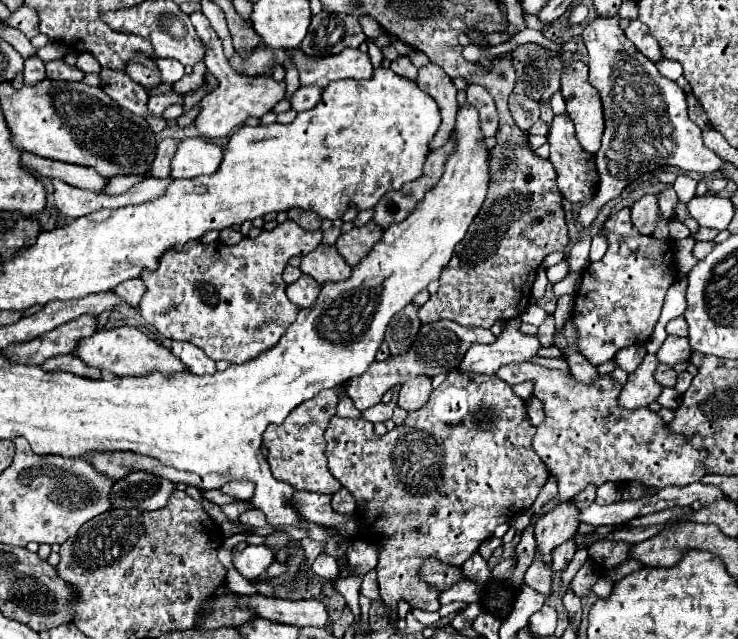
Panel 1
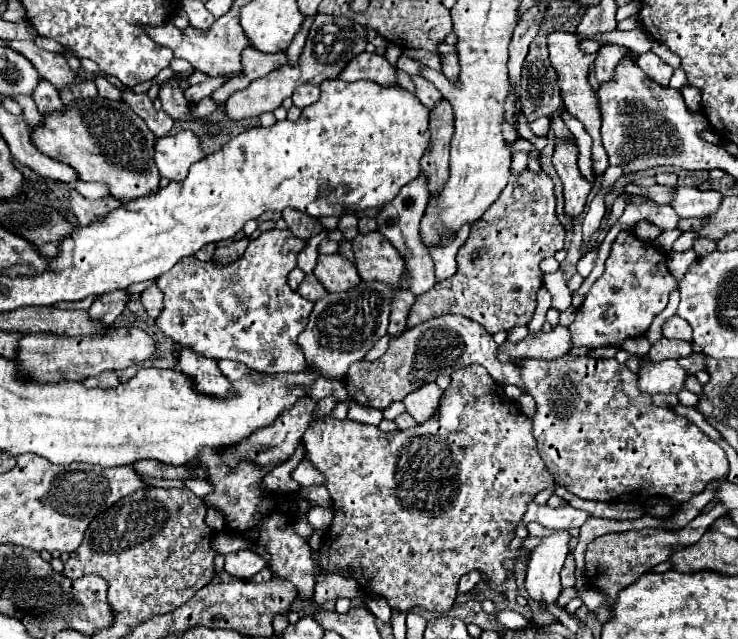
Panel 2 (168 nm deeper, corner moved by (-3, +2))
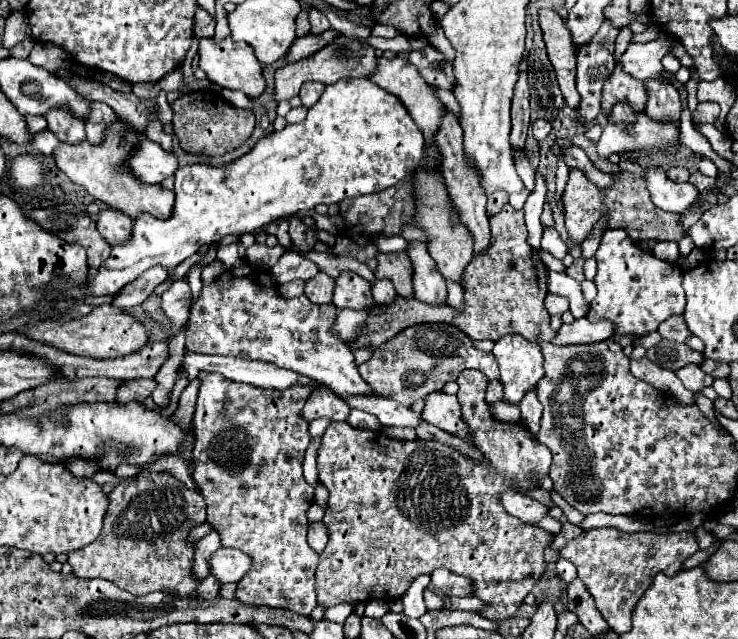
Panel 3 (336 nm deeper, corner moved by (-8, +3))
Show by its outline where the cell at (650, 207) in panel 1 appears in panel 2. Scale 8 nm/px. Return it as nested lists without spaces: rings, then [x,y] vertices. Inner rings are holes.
[[[640,221],[634,225],[634,235],[642,241],[654,241],[660,235],[660,229],[650,221]]]

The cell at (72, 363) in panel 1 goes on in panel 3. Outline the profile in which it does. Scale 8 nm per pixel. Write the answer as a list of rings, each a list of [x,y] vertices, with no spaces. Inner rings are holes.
[[[127,380],[117,394],[119,404],[129,404],[129,402],[143,402],[151,396],[155,388],[155,380]]]

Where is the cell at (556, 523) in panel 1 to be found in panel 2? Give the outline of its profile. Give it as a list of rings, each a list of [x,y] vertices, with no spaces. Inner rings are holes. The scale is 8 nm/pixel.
[[[556,529],[542,537],[538,547],[530,553],[530,563],[526,569],[526,591],[530,599],[554,603],[560,595],[560,569],[568,555],[570,533],[566,529]]]

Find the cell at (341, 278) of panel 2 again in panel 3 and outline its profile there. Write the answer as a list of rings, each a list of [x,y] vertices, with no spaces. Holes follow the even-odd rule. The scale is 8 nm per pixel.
[[[343,272],[335,280],[335,296],[333,304],[337,308],[351,308],[351,310],[367,310],[373,308],[371,284],[353,272]]]

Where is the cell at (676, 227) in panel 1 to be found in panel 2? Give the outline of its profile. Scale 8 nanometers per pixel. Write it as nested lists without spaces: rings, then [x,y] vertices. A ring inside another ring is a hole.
[[[674,229],[674,231],[666,231],[666,233],[660,233],[658,239],[656,239],[656,243],[658,243],[660,247],[664,247],[666,251],[672,251],[672,243],[680,237],[681,233],[682,232],[678,229]]]

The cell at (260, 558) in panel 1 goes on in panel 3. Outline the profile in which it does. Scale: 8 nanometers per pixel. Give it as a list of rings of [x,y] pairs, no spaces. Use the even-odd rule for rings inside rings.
[[[219,548],[209,560],[209,572],[215,576],[221,584],[227,582],[237,582],[241,576],[245,576],[247,568],[251,568],[251,560],[245,558],[241,550],[231,550],[231,548]]]

